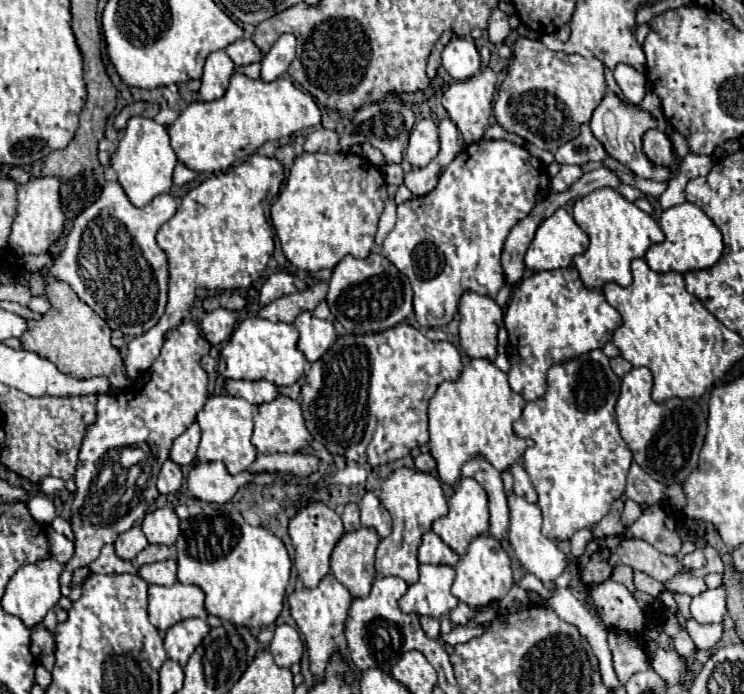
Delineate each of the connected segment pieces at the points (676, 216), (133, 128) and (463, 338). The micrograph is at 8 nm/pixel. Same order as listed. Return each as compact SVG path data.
M680 203L674 205L670 209L666 209L660 215L660 227L666 235L666 239L662 243L652 245L644 259L648 263L648 267L656 273L668 273L668 271L676 271L676 273L686 273L686 271L694 271L694 269L704 269L704 267L712 267L720 255L722 255L722 233L720 229L714 225L714 221L694 203Z
M132 117L120 139L116 151L110 157L110 165L118 175L118 183L122 185L124 193L128 195L134 207L148 205L156 195L168 193L172 187L172 171L176 165L176 155L170 147L170 137L166 127L158 125L146 117Z
M464 291L460 305L460 343L470 359L496 357L496 333L502 321L502 309L488 295Z

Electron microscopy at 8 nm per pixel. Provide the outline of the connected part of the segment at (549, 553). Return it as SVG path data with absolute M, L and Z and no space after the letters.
M508 495L508 509L510 509L510 523L508 523L508 543L510 543L510 553L516 557L516 561L526 567L530 573L540 577L542 583L552 585L554 579L566 569L566 557L564 553L556 547L556 543L542 533L542 513L538 505L532 505L524 501L518 495Z

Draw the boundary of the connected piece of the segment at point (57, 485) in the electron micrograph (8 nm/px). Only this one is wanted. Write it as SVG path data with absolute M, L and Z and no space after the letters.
M46 477L46 479L42 479L38 483L38 489L44 495L52 495L56 491L64 491L66 489L66 481L64 479L56 479L56 477Z

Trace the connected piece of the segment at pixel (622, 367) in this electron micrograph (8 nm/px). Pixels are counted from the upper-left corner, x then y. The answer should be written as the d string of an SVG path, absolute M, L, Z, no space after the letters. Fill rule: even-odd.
M618 355L618 357L614 357L614 359L612 359L612 371L614 371L618 377L624 377L630 369L632 369L632 363L630 363L630 361L626 361L624 357L620 357L620 355Z

